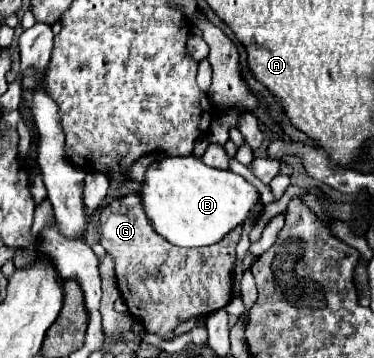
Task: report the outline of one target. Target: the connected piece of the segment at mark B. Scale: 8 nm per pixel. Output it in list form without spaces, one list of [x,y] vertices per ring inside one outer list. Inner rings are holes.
[[[165,157],[153,161],[139,189],[145,215],[155,231],[177,247],[205,247],[223,239],[233,227],[243,225],[255,209],[257,189],[241,175],[211,169],[201,157]]]

